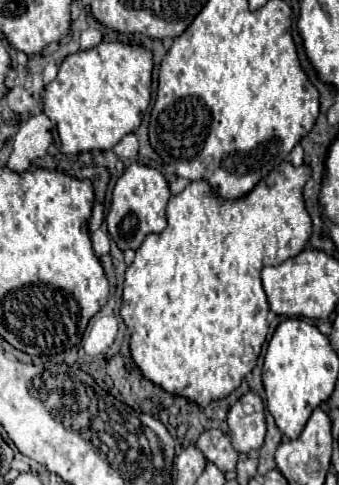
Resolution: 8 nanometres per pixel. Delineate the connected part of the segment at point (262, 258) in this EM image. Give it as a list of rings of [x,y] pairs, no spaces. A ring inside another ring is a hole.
[[[281,162],[251,194],[235,202],[215,198],[205,180],[189,182],[181,194],[171,196],[167,204],[167,228],[143,240],[133,264],[125,272],[123,284],[121,318],[131,330],[131,358],[149,382],[169,394],[189,398],[189,402],[197,402],[197,406],[207,406],[237,390],[245,374],[255,368],[269,330],[269,304],[259,272],[263,266],[289,260],[305,248],[311,236],[311,218],[301,192],[309,176],[309,166],[301,164],[295,168],[289,162]],[[249,348],[251,358],[245,358]]]

